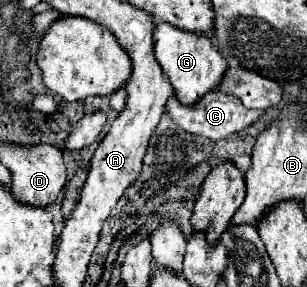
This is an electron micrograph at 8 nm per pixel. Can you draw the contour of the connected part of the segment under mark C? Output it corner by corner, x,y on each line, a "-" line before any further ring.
211,91
209,95
205,95
197,105
193,107
185,107
181,105
175,97
171,97
167,101
167,111
171,115
171,119
181,127
185,129
187,133
191,135
199,135
199,137
207,137
211,141
219,141
219,139
225,139
229,135
235,135
235,133
241,133
245,131
247,127
251,127
255,121
259,121
263,117
261,111
253,111
253,109
247,109
243,107
243,103
233,97
233,95
227,95
227,93
221,93
221,91

